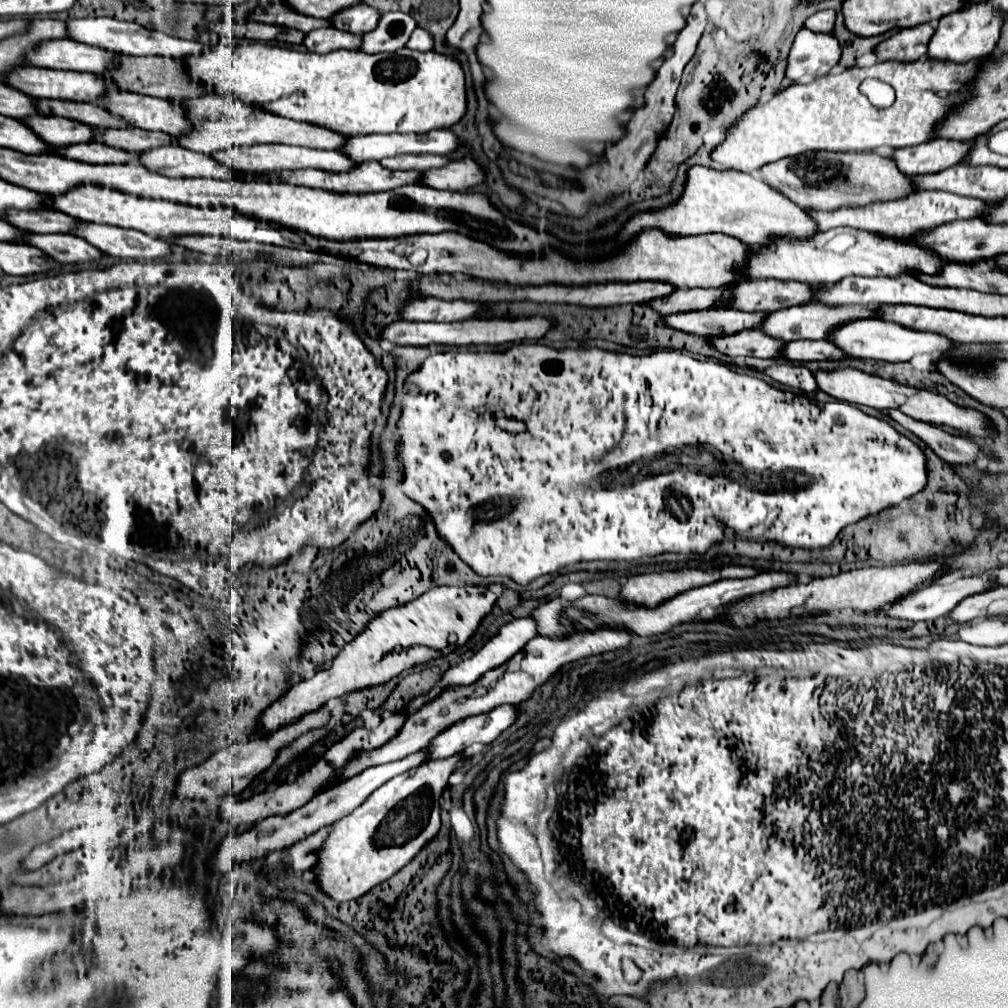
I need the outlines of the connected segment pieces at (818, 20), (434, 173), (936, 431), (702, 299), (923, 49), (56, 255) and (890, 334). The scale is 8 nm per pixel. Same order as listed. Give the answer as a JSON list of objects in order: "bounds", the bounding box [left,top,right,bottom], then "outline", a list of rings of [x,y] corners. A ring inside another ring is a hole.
[{"bounds":[805,10,835,32],"outline":[[[821,10],[805,20],[805,28],[809,28],[811,32],[831,32],[833,24],[835,24],[835,10]]]},{"bounds":[421,158,487,192],"outline":[[[463,158],[463,160],[453,160],[443,168],[433,168],[423,172],[421,184],[437,190],[459,192],[475,184],[481,184],[485,176],[487,176],[485,170],[473,158]]]},{"bounds":[885,410,985,464],"outline":[[[889,410],[885,414],[889,414],[889,418],[897,420],[907,430],[917,434],[935,454],[939,454],[943,460],[947,460],[951,464],[973,464],[985,452],[985,448],[979,446],[977,442],[973,442],[971,438],[945,432],[943,428],[925,424],[921,420],[913,420],[899,410]]]},{"bounds":[649,288,729,316],"outline":[[[675,288],[671,296],[663,296],[663,300],[649,300],[651,308],[661,316],[671,312],[687,312],[687,310],[705,310],[715,306],[719,300],[727,298],[729,292],[721,288]]]},{"bounds":[873,24,933,62],"outline":[[[919,24],[913,28],[903,28],[891,38],[883,40],[873,48],[877,62],[881,60],[899,60],[899,62],[913,62],[927,54],[927,44],[933,36],[933,24]]]},{"bounds":[21,234,105,264],"outline":[[[31,234],[27,236],[27,240],[21,240],[21,242],[37,246],[53,260],[65,262],[65,264],[97,262],[105,256],[103,252],[99,252],[99,248],[95,248],[93,244],[87,244],[87,240],[73,234],[37,234],[37,236]]]},{"bounds":[831,320,953,362],"outline":[[[851,320],[847,324],[839,324],[839,328],[831,330],[831,338],[837,348],[841,348],[847,356],[853,358],[869,358],[869,360],[885,360],[885,362],[907,362],[915,354],[931,354],[931,356],[943,356],[949,354],[949,348],[953,346],[951,340],[945,336],[933,334],[933,332],[919,332],[905,328],[895,322],[883,322],[883,320]]]}]

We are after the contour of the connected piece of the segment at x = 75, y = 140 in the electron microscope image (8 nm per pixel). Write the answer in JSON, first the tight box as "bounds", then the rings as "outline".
{"bounds":[25,116,101,146],"outline":[[[33,116],[25,120],[33,132],[43,138],[51,146],[69,146],[69,144],[83,144],[95,140],[95,130],[101,132],[101,128],[83,126],[79,122],[59,118],[59,116]]]}

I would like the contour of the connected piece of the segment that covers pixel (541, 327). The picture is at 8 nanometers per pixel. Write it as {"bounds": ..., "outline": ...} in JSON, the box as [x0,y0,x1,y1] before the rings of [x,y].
{"bounds":[381,318,549,346],"outline":[[[473,318],[451,324],[437,322],[405,322],[395,320],[395,324],[387,324],[381,330],[381,338],[399,346],[429,346],[429,344],[445,344],[445,346],[469,346],[469,344],[507,344],[519,340],[535,340],[541,338],[549,330],[549,320],[545,318]]]}

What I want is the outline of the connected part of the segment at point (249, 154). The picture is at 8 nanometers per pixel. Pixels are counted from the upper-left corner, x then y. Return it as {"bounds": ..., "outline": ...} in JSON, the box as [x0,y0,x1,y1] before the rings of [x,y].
{"bounds":[213,144,355,172],"outline":[[[255,144],[255,146],[233,146],[221,152],[213,154],[215,160],[221,164],[245,170],[245,172],[265,172],[265,170],[301,170],[301,168],[315,168],[315,170],[327,170],[327,172],[343,172],[347,168],[355,168],[355,160],[351,160],[345,152],[339,150],[311,150],[303,146],[287,146],[287,144]]]}

